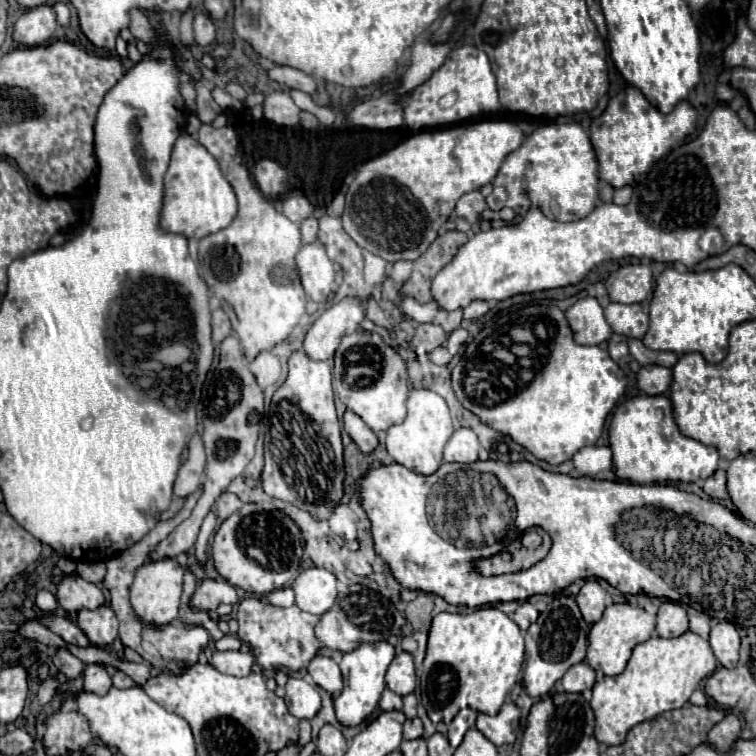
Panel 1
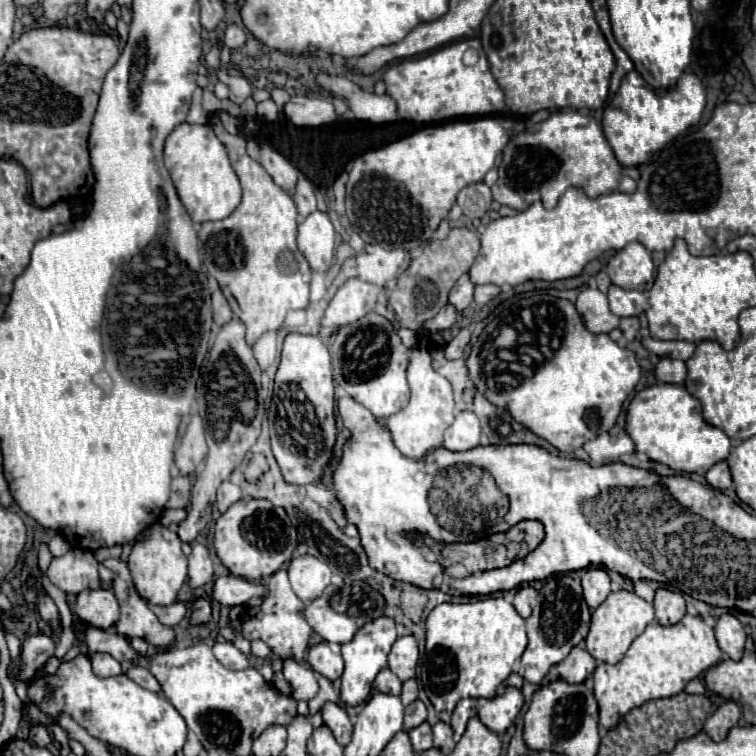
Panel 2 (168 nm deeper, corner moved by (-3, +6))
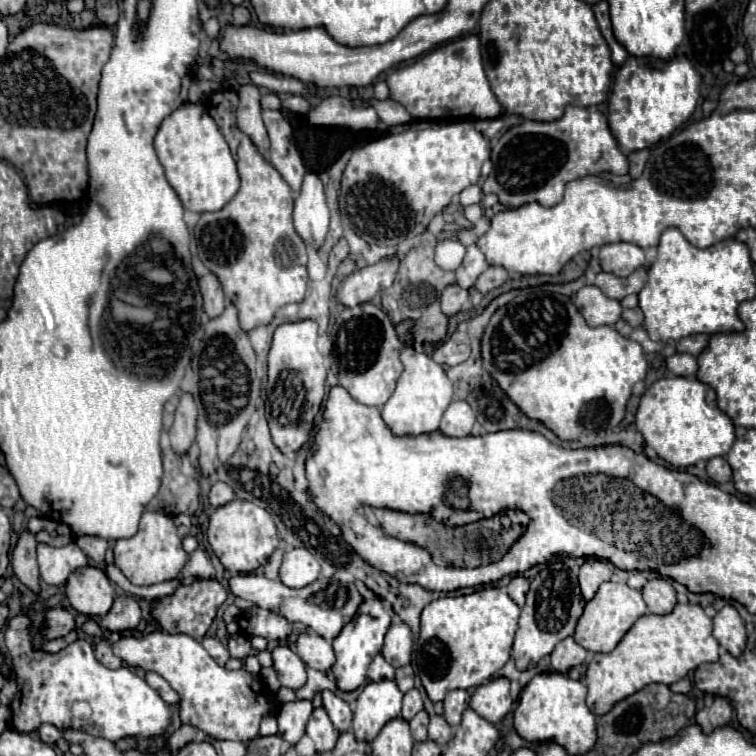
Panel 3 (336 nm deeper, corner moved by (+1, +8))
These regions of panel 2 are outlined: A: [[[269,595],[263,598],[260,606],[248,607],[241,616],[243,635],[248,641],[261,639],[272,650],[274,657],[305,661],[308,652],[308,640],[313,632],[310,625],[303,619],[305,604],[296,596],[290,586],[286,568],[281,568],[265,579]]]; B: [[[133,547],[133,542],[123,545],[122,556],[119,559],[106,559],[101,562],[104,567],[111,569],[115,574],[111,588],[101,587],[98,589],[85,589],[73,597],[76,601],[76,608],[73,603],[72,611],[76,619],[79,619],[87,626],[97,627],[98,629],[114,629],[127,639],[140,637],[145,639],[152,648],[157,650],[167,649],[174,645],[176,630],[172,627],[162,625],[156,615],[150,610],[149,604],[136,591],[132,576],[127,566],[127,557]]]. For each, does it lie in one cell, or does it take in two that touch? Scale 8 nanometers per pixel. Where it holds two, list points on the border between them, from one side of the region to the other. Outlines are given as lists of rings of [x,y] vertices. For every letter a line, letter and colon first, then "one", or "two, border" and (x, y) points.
A: one
B: two, border (111, 588), (118, 603), (118, 616), (115, 620), (114, 628)

